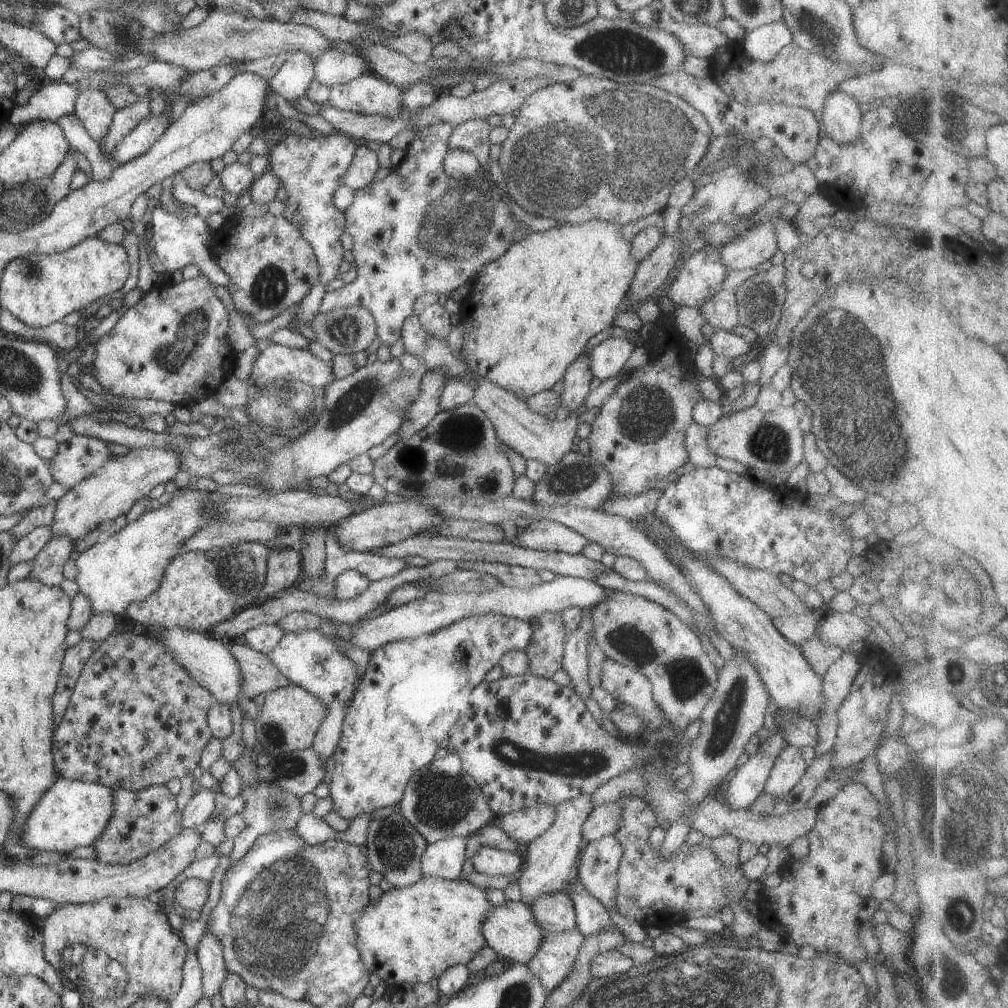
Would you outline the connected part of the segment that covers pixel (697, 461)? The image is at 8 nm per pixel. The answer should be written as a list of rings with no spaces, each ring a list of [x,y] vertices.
[[[690,423],[685,432],[685,447],[688,451],[690,462],[695,467],[713,467],[716,464],[717,454],[711,451],[707,443],[709,427]]]

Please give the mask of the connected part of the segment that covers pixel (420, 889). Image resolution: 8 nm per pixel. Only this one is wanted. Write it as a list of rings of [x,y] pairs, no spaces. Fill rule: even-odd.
[[[422,875],[420,880],[407,887],[393,887],[388,891],[384,891],[380,899],[376,902],[369,902],[365,909],[361,910],[360,916],[355,920],[357,947],[364,964],[370,969],[370,972],[378,974],[382,981],[387,985],[399,984],[414,984],[425,983],[431,981],[433,978],[438,978],[446,968],[454,966],[455,964],[467,964],[470,959],[480,950],[487,946],[484,935],[481,931],[482,923],[485,921],[487,914],[492,910],[493,904],[488,900],[485,890],[474,886],[468,880],[458,879],[443,879],[440,877]]]

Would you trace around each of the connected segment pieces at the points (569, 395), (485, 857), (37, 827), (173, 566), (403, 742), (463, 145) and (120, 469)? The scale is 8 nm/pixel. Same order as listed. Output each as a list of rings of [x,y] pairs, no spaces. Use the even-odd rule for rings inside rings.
[[[580,355],[570,363],[570,366],[562,378],[564,389],[562,390],[561,406],[567,408],[569,414],[572,414],[580,405],[583,404],[590,390],[593,372],[590,368],[590,359],[588,355]]]
[[[489,845],[481,846],[471,858],[476,872],[488,876],[508,876],[521,871],[524,864],[522,853],[513,853]]]
[[[58,776],[35,806],[23,828],[22,844],[34,851],[68,854],[79,846],[88,846],[103,832],[114,810],[110,787]]]
[[[254,541],[206,552],[180,552],[166,567],[160,586],[143,601],[131,602],[122,617],[132,618],[150,631],[180,627],[207,634],[214,625],[260,601],[268,557],[268,546]]]
[[[500,613],[474,614],[450,623],[448,626],[439,628],[436,632],[412,640],[394,641],[373,650],[368,662],[368,667],[364,675],[361,676],[361,681],[355,690],[353,699],[347,706],[341,737],[336,750],[333,752],[336,763],[334,770],[332,770],[332,782],[329,784],[329,797],[333,800],[333,809],[336,810],[342,818],[352,821],[358,814],[362,814],[362,812],[373,813],[376,808],[384,808],[385,806],[395,806],[397,808],[410,777],[419,768],[430,764],[434,758],[436,758],[436,752],[438,752],[438,748],[440,748],[440,742],[449,738],[450,729],[455,725],[460,711],[464,710],[465,706],[468,706],[468,697],[471,696],[472,690],[484,681],[484,677],[492,668],[498,665],[498,661],[504,653],[512,649],[525,650],[526,645],[530,642],[532,630],[533,625],[530,621],[526,621],[525,619],[510,618],[510,616]]]
[[[470,119],[456,125],[449,138],[450,149],[466,149],[477,156],[482,169],[487,169],[490,152],[489,132],[492,126],[486,119]]]
[[[134,447],[124,456],[110,455],[99,469],[57,500],[54,522],[49,526],[53,536],[66,535],[74,542],[99,524],[126,515],[134,503],[148,495],[157,484],[174,479],[180,465],[179,454],[174,449]]]

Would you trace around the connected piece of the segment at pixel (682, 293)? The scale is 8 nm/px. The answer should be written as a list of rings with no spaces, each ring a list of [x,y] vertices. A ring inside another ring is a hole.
[[[706,245],[685,260],[677,277],[668,287],[667,296],[676,308],[701,307],[721,290],[727,274],[720,249]]]

